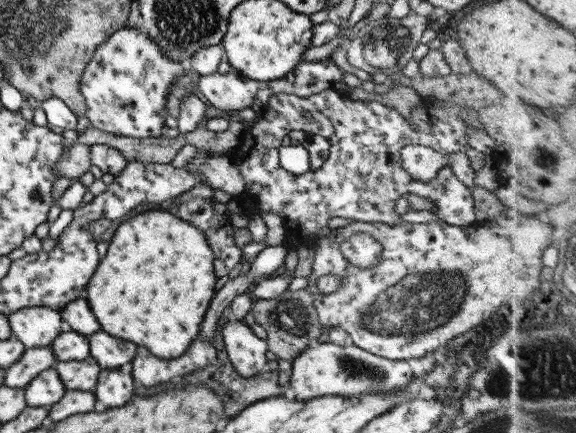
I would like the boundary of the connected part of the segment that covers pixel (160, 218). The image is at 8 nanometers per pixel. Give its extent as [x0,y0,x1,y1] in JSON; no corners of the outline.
[84,205,216,360]

